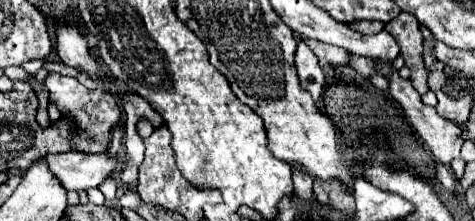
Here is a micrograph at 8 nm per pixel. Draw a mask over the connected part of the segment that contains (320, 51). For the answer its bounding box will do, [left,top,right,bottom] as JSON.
[306,40,348,64]

